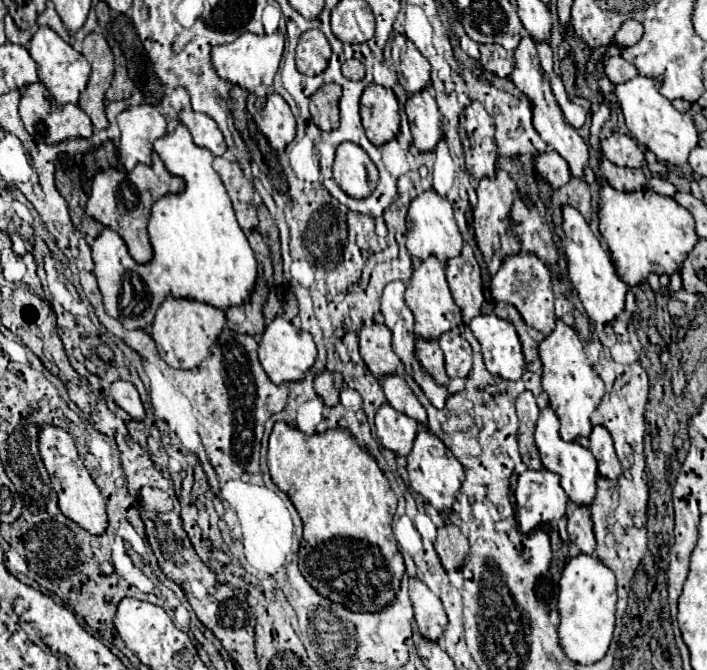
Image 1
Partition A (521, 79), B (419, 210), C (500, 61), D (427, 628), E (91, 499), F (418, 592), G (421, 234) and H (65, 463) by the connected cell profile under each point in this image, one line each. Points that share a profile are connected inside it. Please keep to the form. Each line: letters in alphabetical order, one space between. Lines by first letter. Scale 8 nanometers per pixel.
A
B G
C
D F
E H

